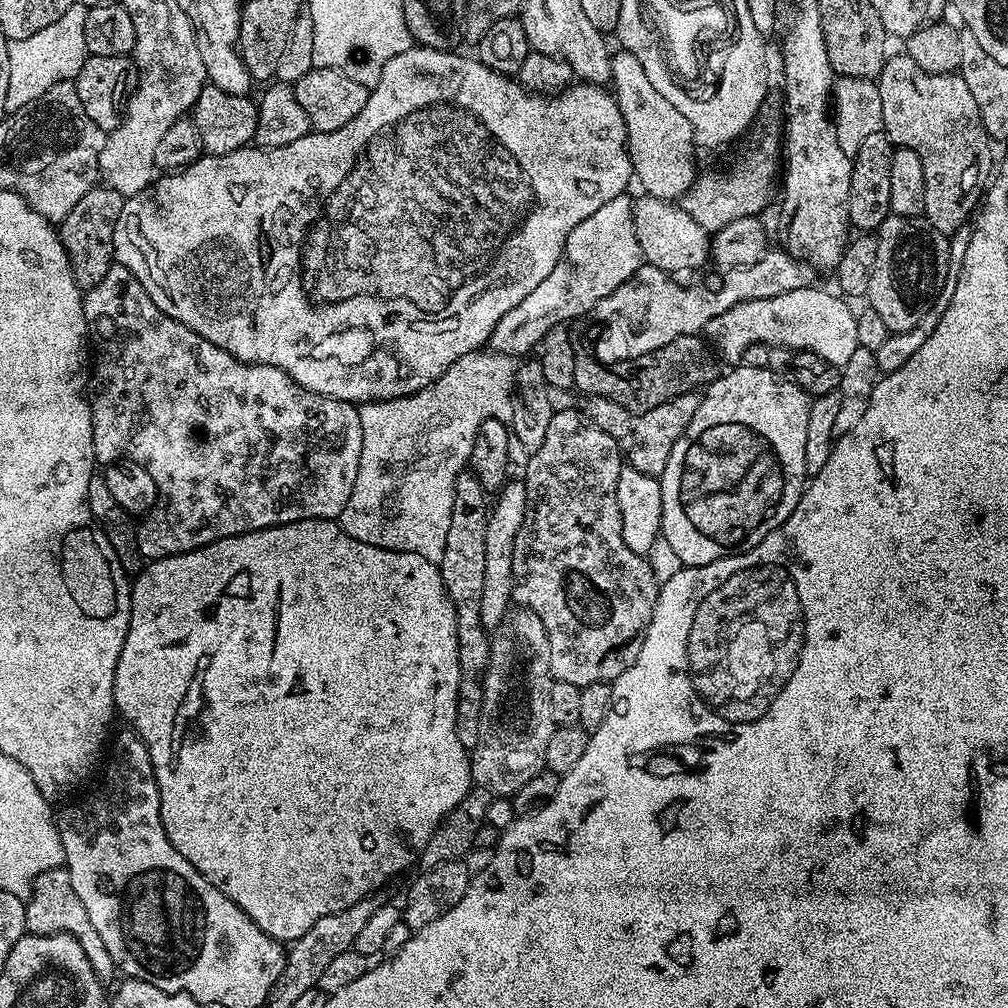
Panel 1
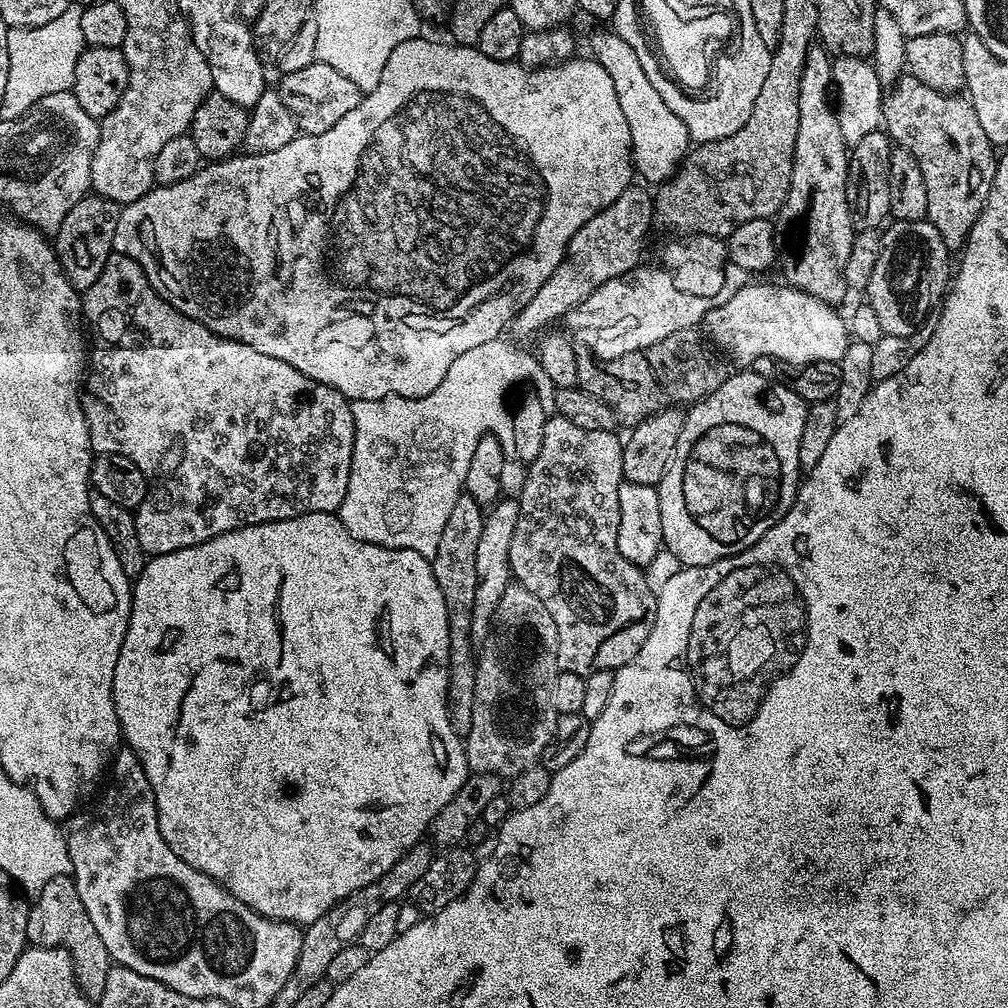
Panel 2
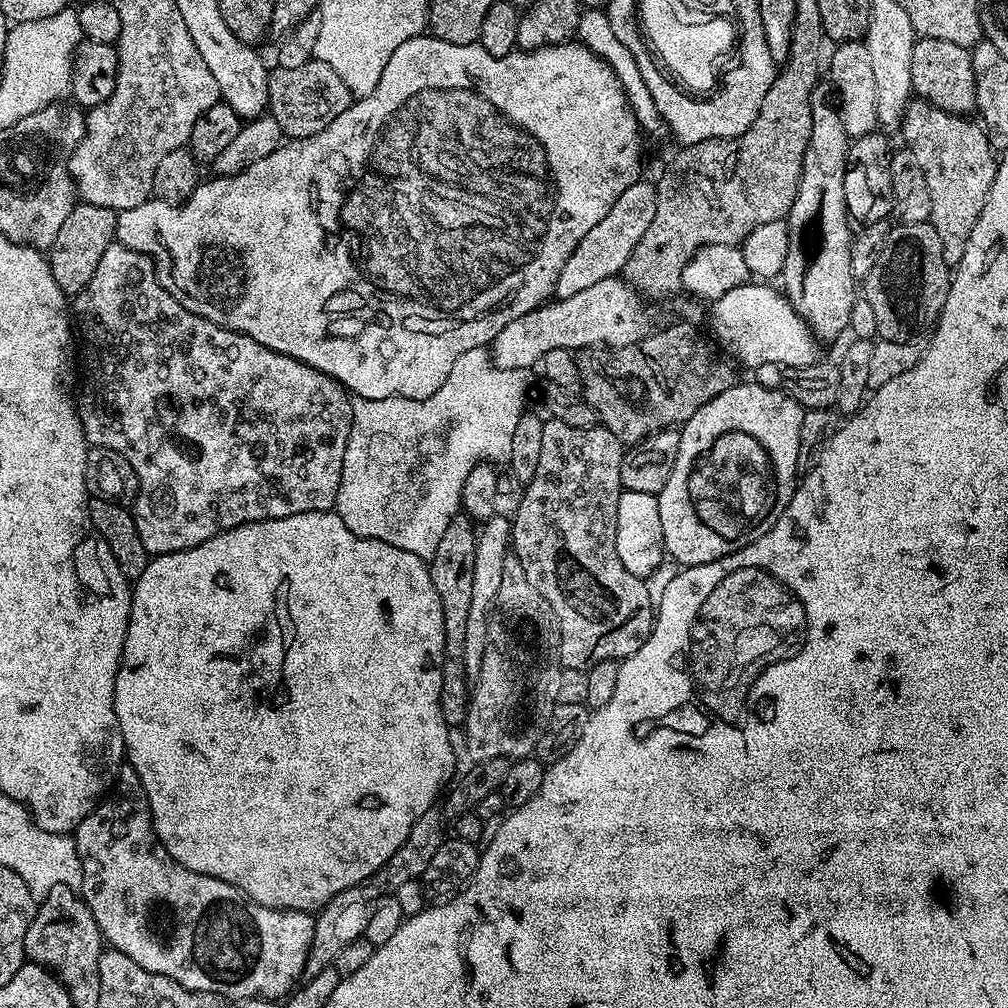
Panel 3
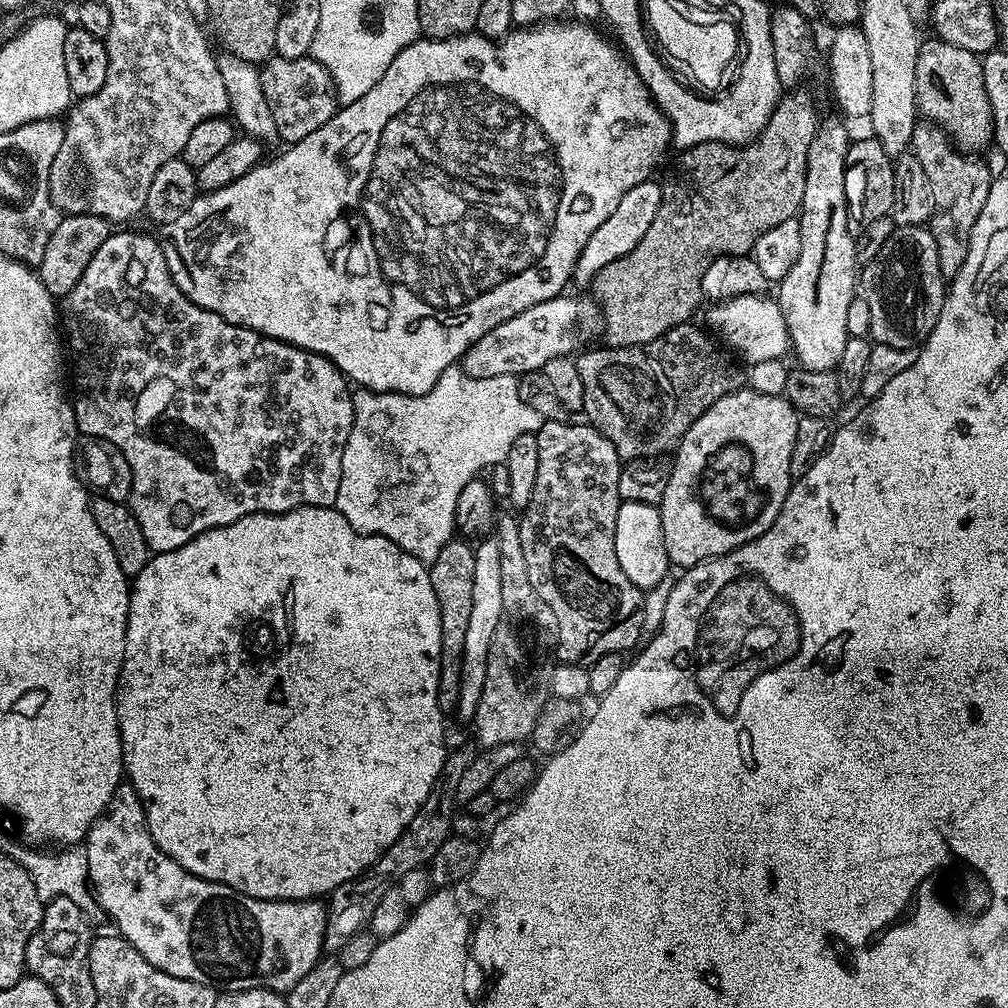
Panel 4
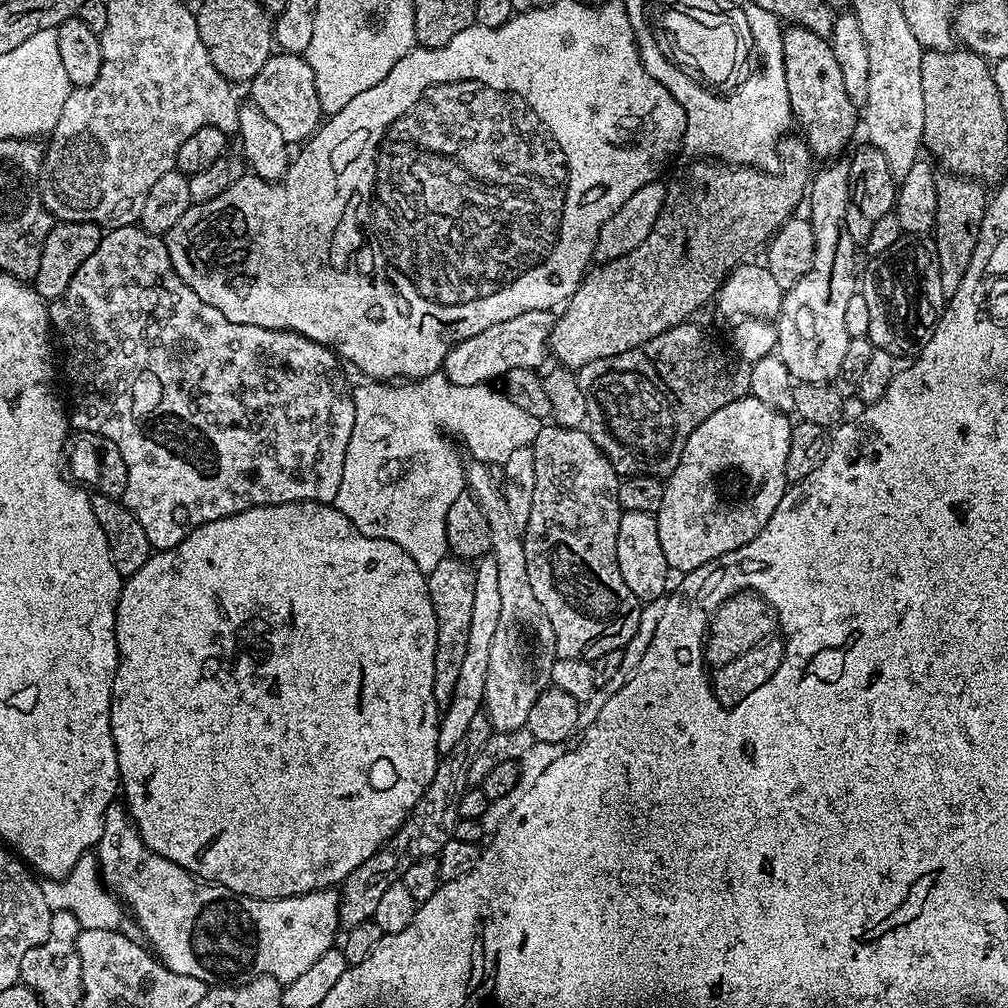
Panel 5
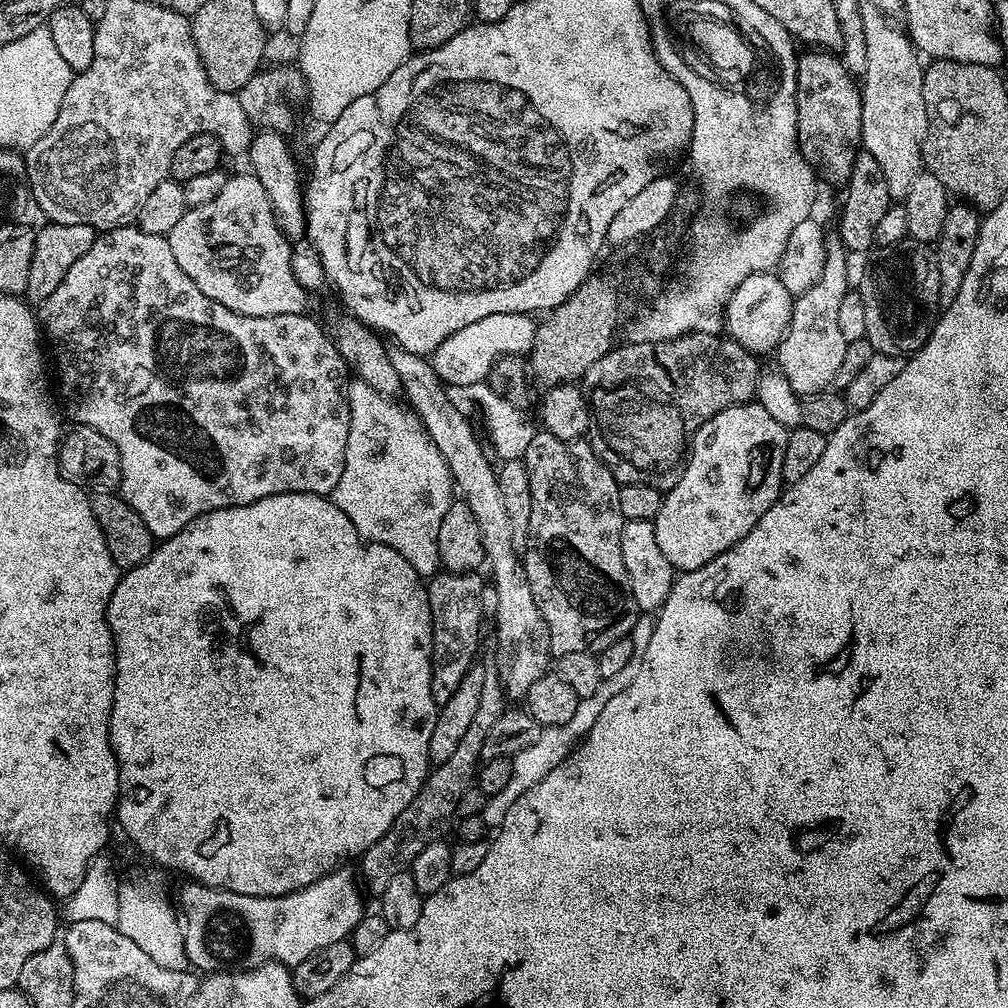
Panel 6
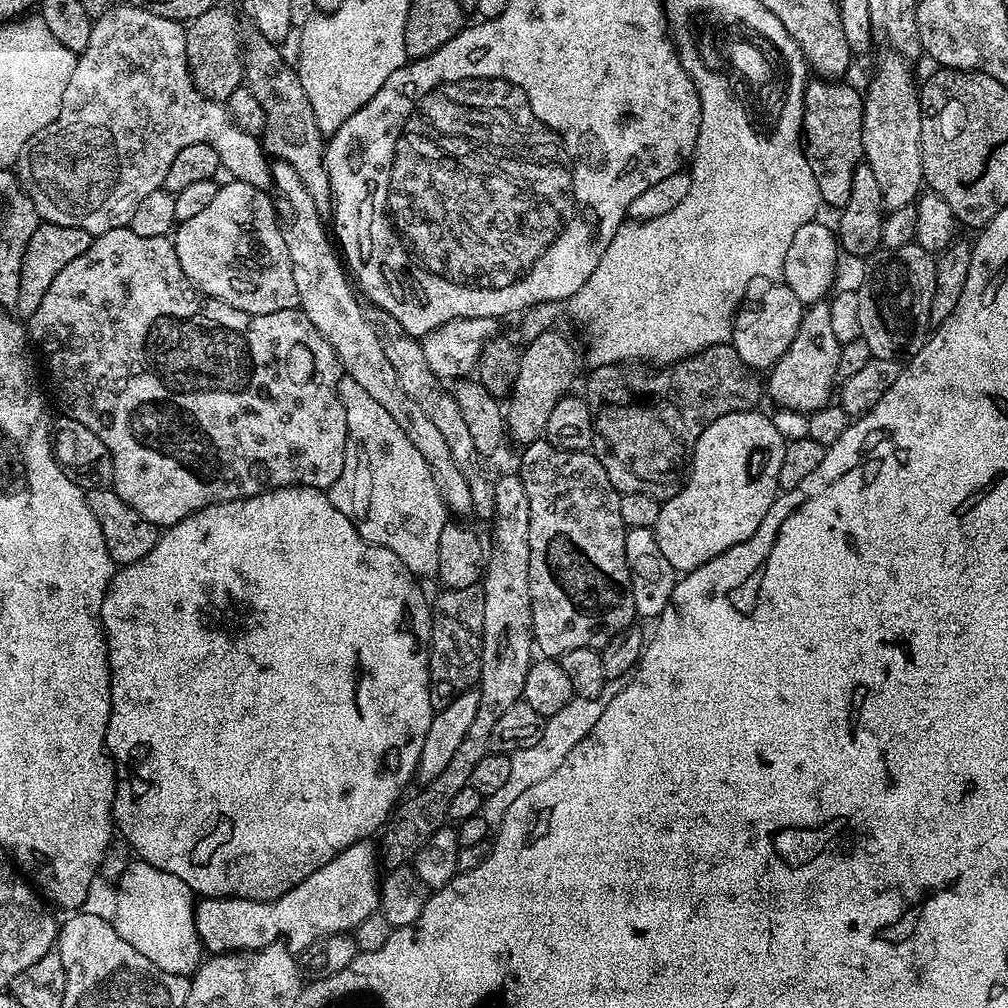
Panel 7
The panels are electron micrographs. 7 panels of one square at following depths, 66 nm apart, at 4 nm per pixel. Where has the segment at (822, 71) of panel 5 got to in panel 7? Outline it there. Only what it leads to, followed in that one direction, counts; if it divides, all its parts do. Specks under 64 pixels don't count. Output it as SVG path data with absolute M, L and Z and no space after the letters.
M812 78L804 88L804 131L802 143L804 157L810 162L818 194L825 205L839 210L850 202L850 186L854 183L854 170L864 160L862 146L862 118L864 98L861 89L840 84L836 78Z

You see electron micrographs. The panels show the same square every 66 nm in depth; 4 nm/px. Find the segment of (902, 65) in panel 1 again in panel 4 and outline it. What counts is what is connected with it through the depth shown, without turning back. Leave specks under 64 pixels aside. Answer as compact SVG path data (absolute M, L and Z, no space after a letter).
M931 122L917 123L910 148L918 162L922 162L926 178L930 178L934 198L930 227L934 242L938 242L938 266L945 278L951 278L962 270L962 262L966 262L974 222L978 222L978 214L982 214L982 206L986 206L986 194L990 194L994 172L980 161L979 155L960 151L950 137Z

